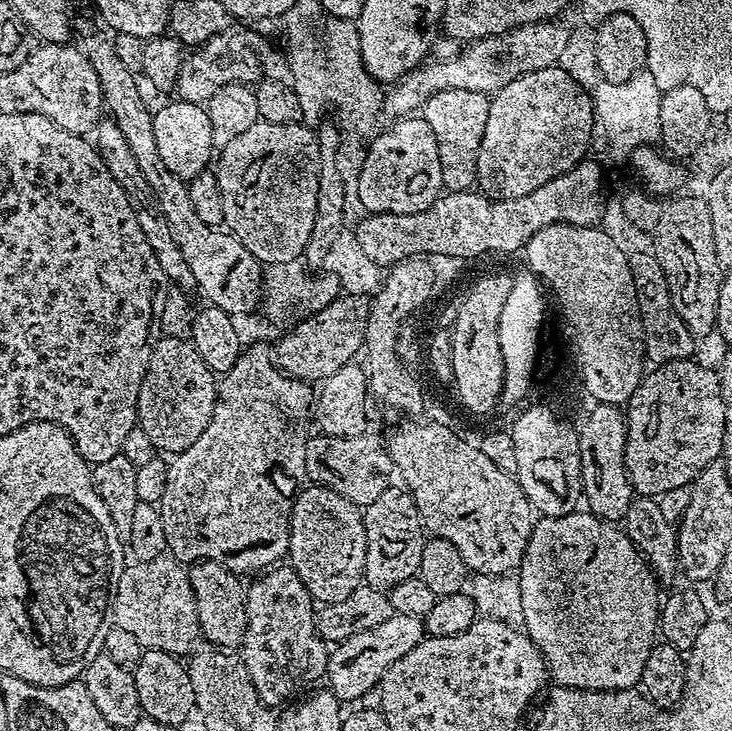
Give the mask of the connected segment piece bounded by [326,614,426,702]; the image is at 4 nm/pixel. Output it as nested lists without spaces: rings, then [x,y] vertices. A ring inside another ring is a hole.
[[[394,614],[386,618],[379,626],[370,630],[362,630],[362,634],[354,634],[331,649],[328,657],[328,670],[326,673],[330,691],[342,702],[360,700],[368,691],[375,689],[383,680],[386,670],[398,662],[405,654],[410,654],[414,646],[418,646],[426,638],[424,622],[421,617],[410,614]]]

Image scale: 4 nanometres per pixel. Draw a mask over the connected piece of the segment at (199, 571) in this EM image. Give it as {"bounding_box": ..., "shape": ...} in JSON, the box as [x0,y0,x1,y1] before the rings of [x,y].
{"bounding_box":[188,560,248,650],"shape":[[[197,560],[188,568],[190,586],[198,606],[200,635],[209,645],[236,650],[243,645],[248,618],[246,616],[246,584],[235,572],[213,560]]]}

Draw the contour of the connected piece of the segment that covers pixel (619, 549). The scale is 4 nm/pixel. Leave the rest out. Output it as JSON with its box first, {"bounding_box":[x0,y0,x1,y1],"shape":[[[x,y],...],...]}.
{"bounding_box":[518,510,662,692],"shape":[[[577,510],[565,516],[545,516],[537,519],[532,526],[532,538],[528,543],[524,562],[518,569],[518,579],[522,586],[523,631],[540,647],[540,653],[548,664],[551,679],[561,688],[577,688],[580,692],[627,692],[640,684],[640,675],[646,666],[646,658],[658,636],[658,613],[662,603],[661,593],[656,593],[658,579],[645,559],[643,552],[636,548],[623,527],[615,523],[599,520],[587,510]]]}

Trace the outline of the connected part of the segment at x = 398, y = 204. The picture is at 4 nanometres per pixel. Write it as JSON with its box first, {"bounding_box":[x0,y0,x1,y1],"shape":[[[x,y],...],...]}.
{"bounding_box":[354,115,445,214],"shape":[[[419,115],[397,119],[388,129],[384,128],[371,141],[372,149],[360,168],[360,181],[354,188],[360,191],[360,204],[368,214],[418,214],[425,212],[434,201],[440,199],[445,191],[444,167],[438,152],[438,138],[434,138],[434,130]]]}

